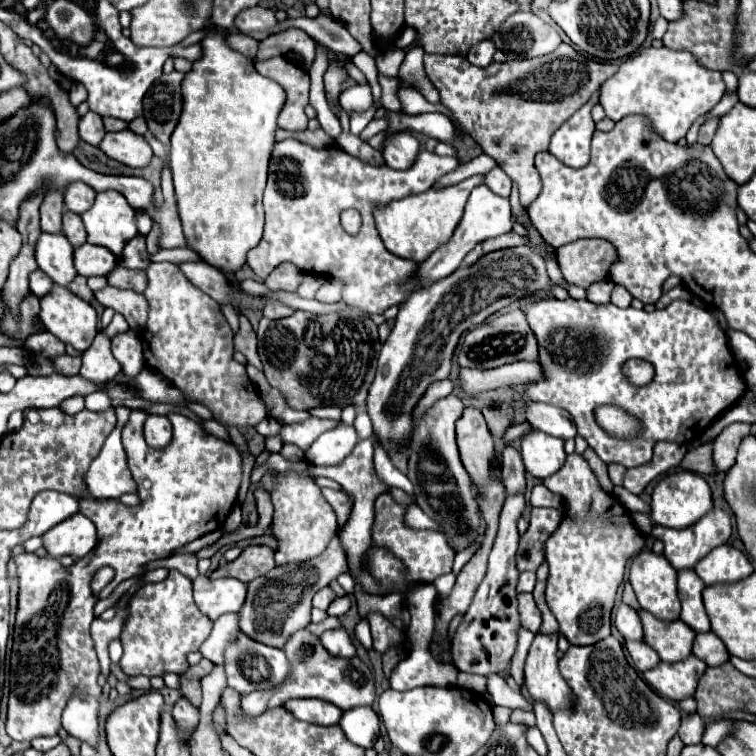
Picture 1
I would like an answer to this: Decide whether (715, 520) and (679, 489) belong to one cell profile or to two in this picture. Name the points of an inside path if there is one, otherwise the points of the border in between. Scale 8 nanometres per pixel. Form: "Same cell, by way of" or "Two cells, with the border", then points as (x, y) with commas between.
Two cells, with the border (660, 525), (672, 529), (686, 529), (686, 527), (691, 527), (694, 523), (698, 523), (700, 519), (705, 518), (715, 508)

